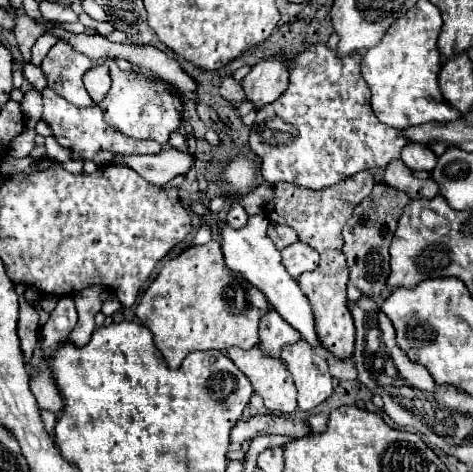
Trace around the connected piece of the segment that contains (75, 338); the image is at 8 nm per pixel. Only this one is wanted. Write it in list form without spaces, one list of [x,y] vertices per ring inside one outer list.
[[[94,284],[72,296],[76,310],[78,310],[78,324],[76,324],[74,332],[68,336],[70,342],[82,346],[90,340],[90,336],[96,328],[94,316],[100,312],[106,296],[108,296],[108,288],[104,284]]]

